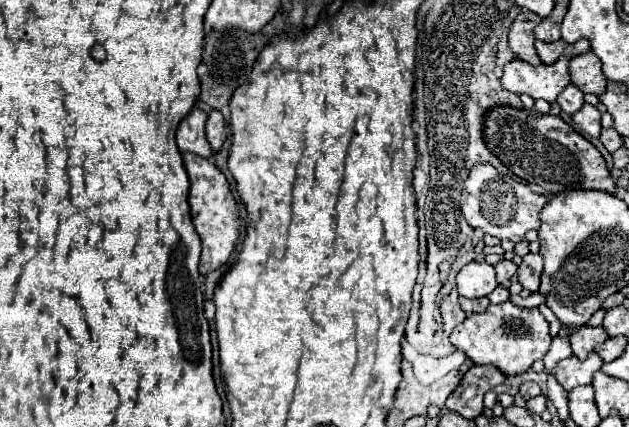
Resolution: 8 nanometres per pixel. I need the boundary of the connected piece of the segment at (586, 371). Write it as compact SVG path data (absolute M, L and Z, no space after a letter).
M591 352L587 360L579 360L577 356L571 356L567 360L561 360L555 368L555 378L565 390L573 390L583 384L591 384L593 374L603 366L603 360L599 354Z

